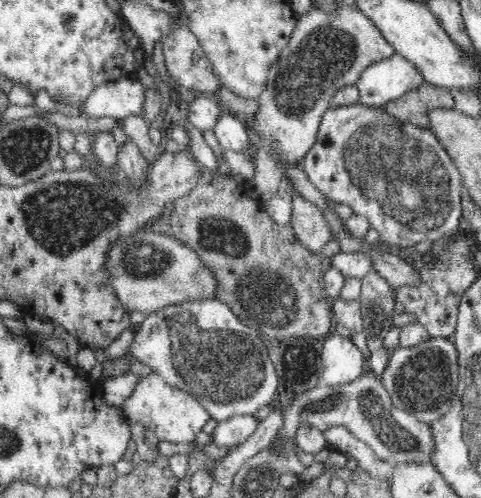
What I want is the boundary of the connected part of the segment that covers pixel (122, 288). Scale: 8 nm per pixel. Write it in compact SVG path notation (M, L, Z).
M140 229L127 237L112 244L111 251L107 253L106 266L107 272L110 272L111 289L126 311L136 310L148 315L168 304L213 298L217 287L214 273L172 233L161 234L150 229Z

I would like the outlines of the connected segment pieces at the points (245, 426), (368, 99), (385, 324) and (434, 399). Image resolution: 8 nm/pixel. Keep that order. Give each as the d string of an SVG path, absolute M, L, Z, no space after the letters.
M251 413L228 417L218 422L211 442L216 447L238 447L250 439L259 422Z
M396 53L391 58L367 66L355 85L359 91L359 103L383 108L414 88L420 88L424 82L424 75L418 67Z
M375 270L361 278L361 313L363 333L370 352L383 349L383 340L390 330L393 317L394 291L391 284Z
M430 336L423 343L411 347L396 346L380 379L394 406L432 424L443 419L458 398L458 368L454 343L446 337Z

